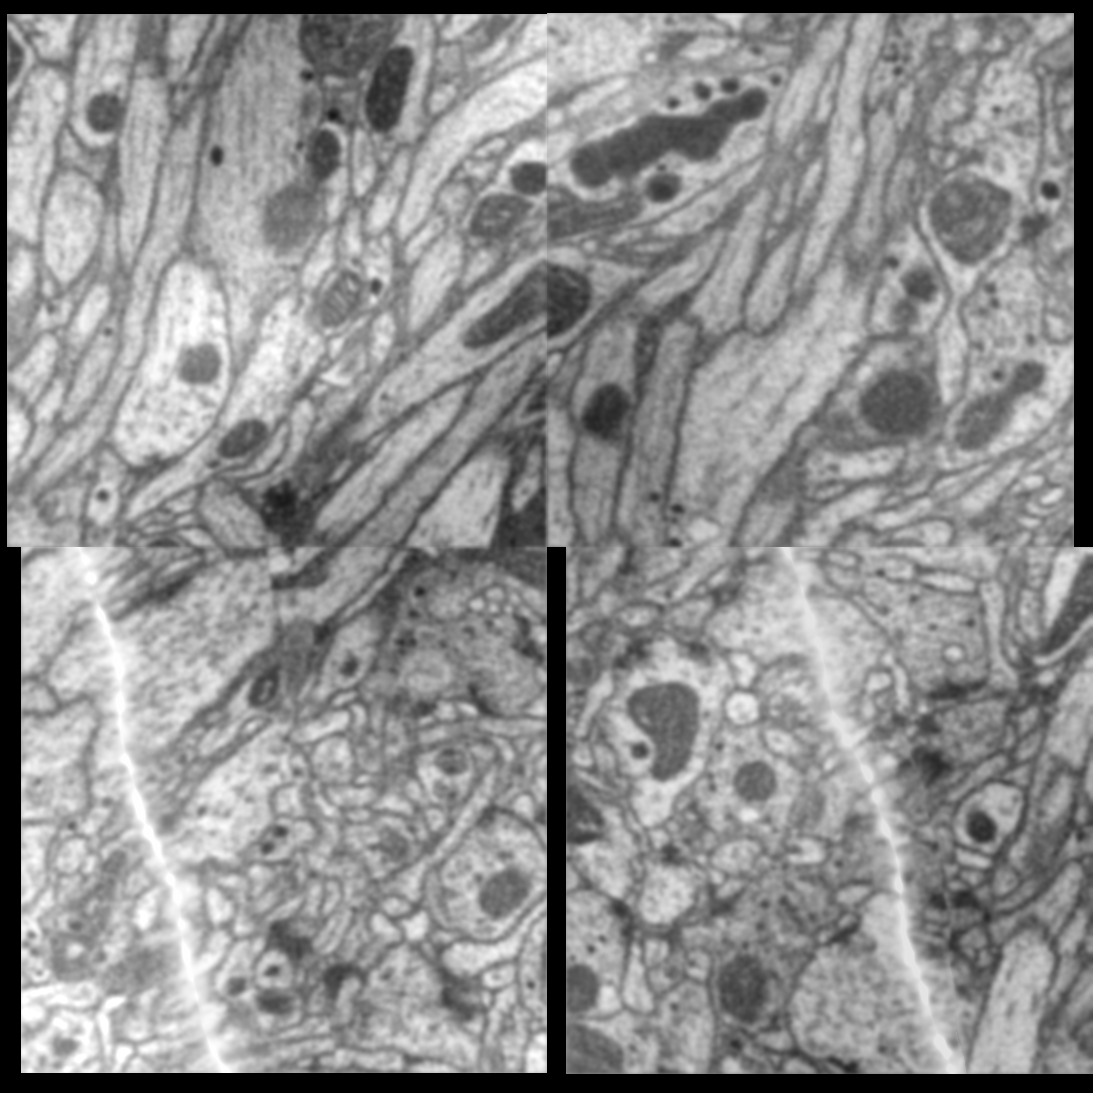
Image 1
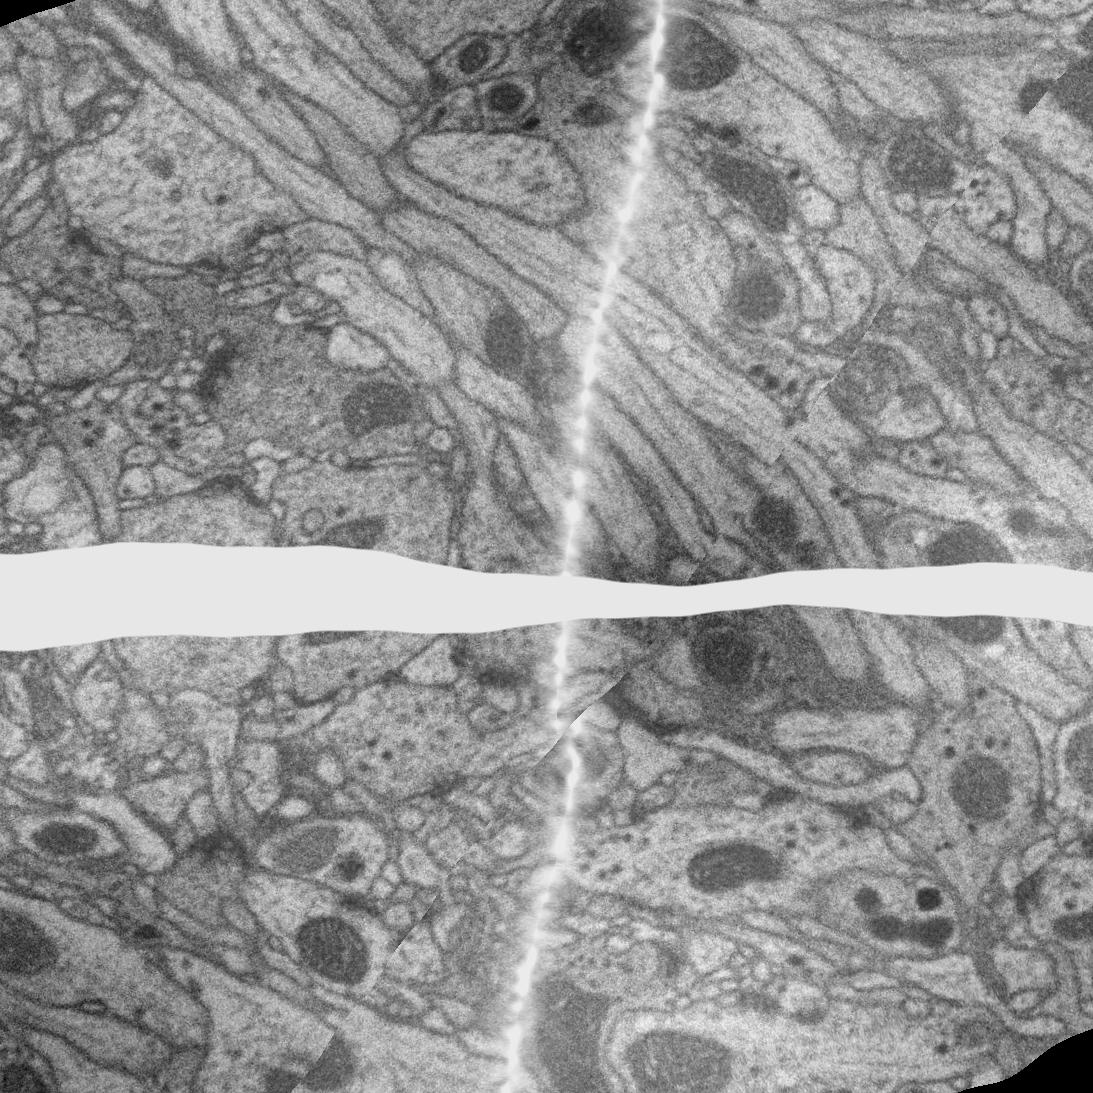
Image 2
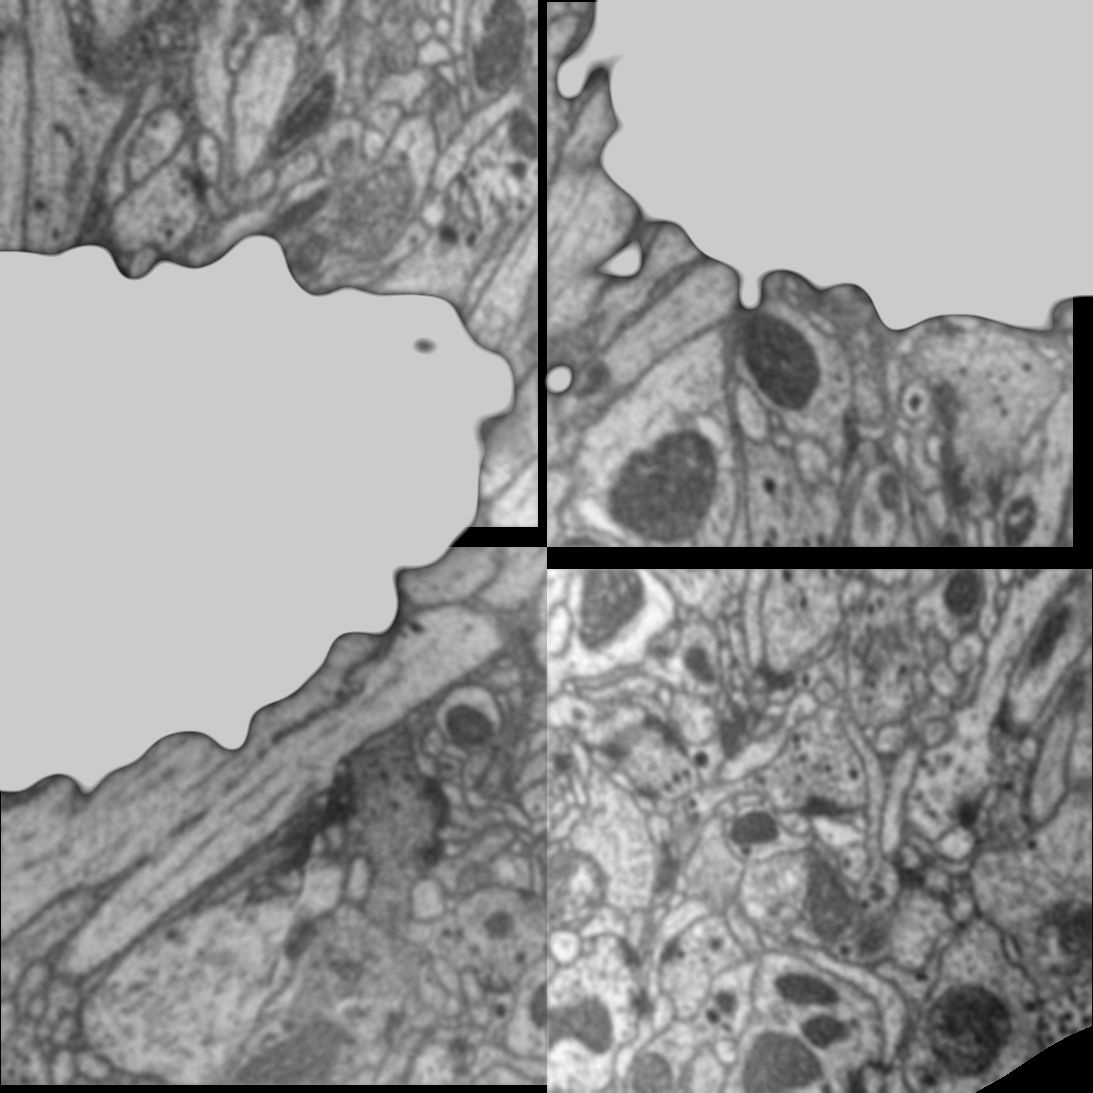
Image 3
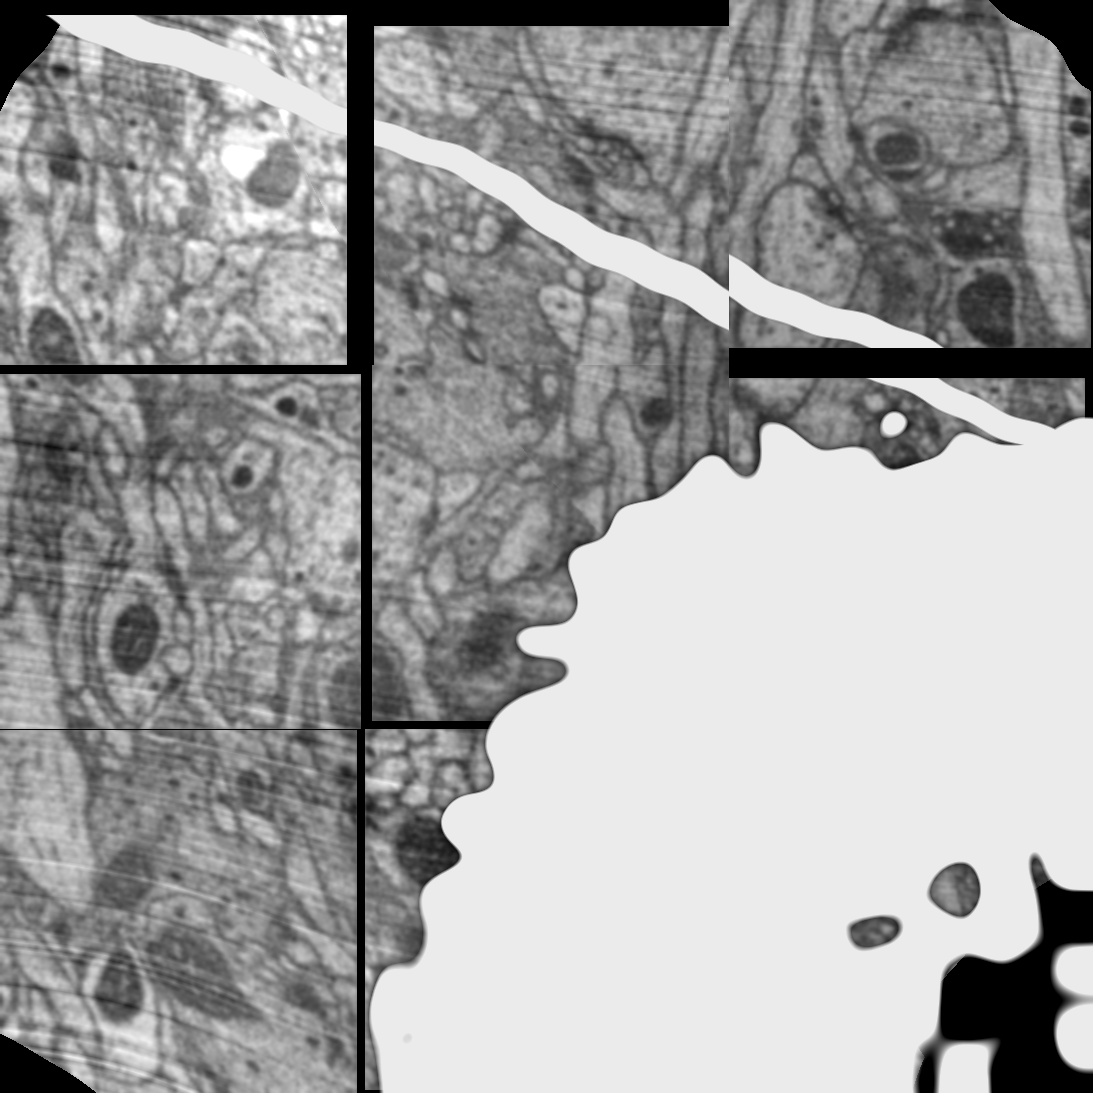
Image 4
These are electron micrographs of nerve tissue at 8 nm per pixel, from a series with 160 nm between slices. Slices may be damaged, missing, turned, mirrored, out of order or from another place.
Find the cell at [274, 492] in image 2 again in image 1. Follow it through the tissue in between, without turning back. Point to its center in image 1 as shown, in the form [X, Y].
[916, 622]

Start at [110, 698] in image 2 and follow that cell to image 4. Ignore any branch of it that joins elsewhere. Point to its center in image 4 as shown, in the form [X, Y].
[199, 256]

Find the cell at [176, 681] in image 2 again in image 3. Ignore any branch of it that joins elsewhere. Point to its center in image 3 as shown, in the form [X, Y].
[612, 832]

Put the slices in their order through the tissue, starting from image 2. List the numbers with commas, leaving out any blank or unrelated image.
2, 4, 1, 3

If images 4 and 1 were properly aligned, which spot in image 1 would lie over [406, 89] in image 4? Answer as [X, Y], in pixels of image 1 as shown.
[745, 837]

